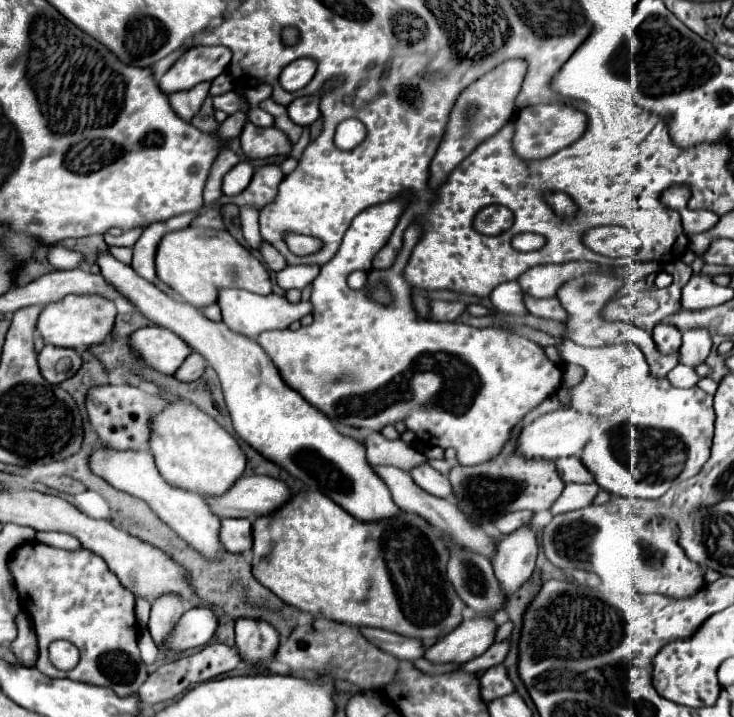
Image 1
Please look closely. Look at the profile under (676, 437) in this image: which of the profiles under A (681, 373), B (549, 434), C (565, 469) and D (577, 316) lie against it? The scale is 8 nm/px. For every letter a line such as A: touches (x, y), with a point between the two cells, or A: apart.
A: touches (677, 386)
B: touches (578, 411)
C: touches (587, 468)
D: touches (615, 344)

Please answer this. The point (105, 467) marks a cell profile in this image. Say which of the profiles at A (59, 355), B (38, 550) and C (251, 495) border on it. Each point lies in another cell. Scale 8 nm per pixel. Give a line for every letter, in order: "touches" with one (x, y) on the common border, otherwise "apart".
A: apart
B: apart
C: touches (210, 508)

